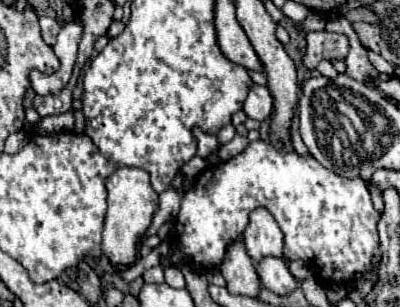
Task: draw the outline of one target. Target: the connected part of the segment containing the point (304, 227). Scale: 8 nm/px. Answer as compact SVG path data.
M251 141L239 155L219 165L209 165L203 169L195 185L183 193L181 211L175 223L175 235L181 251L189 257L189 263L195 267L213 271L219 269L225 257L225 251L231 243L241 241L245 227L249 225L249 213L255 209L267 209L279 229L285 235L285 257L289 261L305 261L317 275L319 283L329 289L335 285L345 285L361 279L363 273L373 283L379 281L379 261L381 261L381 243L377 233L377 223L381 213L373 207L369 187L361 177L347 179L329 169L325 169L313 155L297 155L295 151L283 151L271 141Z

